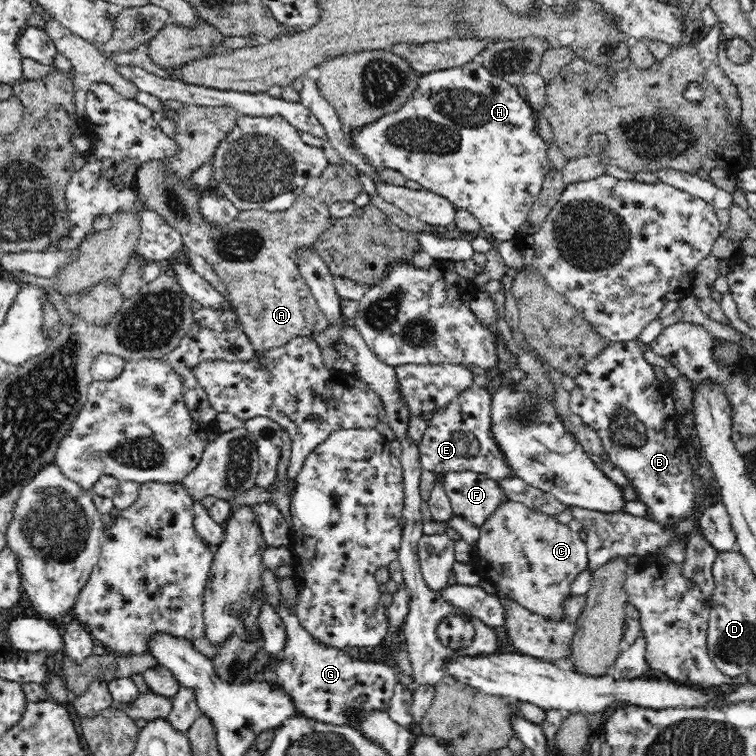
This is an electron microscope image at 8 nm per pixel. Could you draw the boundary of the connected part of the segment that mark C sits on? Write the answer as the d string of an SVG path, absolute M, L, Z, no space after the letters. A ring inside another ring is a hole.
M506 500L499 504L484 526L479 528L476 549L486 562L486 574L497 586L498 593L520 603L530 612L546 617L550 621L564 621L564 600L570 597L570 586L574 579L589 567L587 547L579 532L572 532L566 524L557 522L556 516L543 514L527 508L522 502Z

